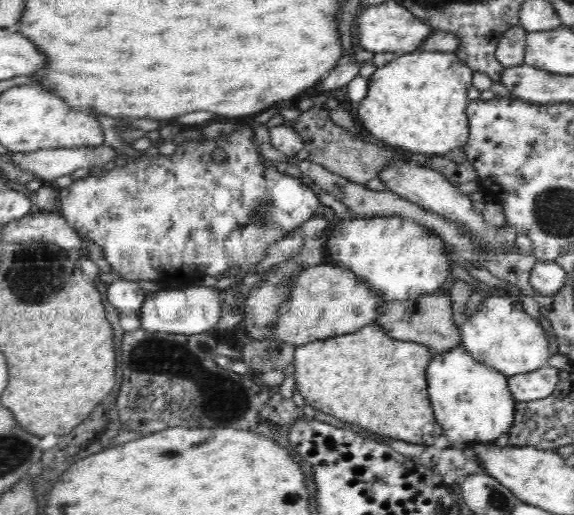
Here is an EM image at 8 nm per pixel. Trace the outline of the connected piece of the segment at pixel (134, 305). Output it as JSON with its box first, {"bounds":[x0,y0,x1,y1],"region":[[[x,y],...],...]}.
{"bounds":[108,279,146,315],"region":[[[117,279],[108,285],[108,301],[125,315],[139,315],[146,294],[138,282]]]}

